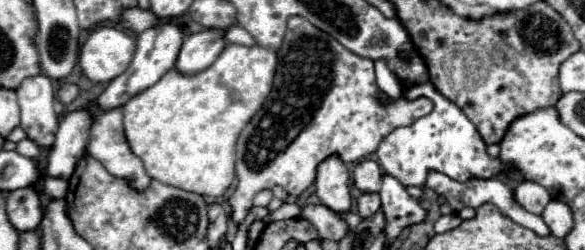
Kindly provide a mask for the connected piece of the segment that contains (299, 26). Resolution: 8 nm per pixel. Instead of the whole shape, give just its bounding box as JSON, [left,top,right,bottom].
[231,16,433,226]

